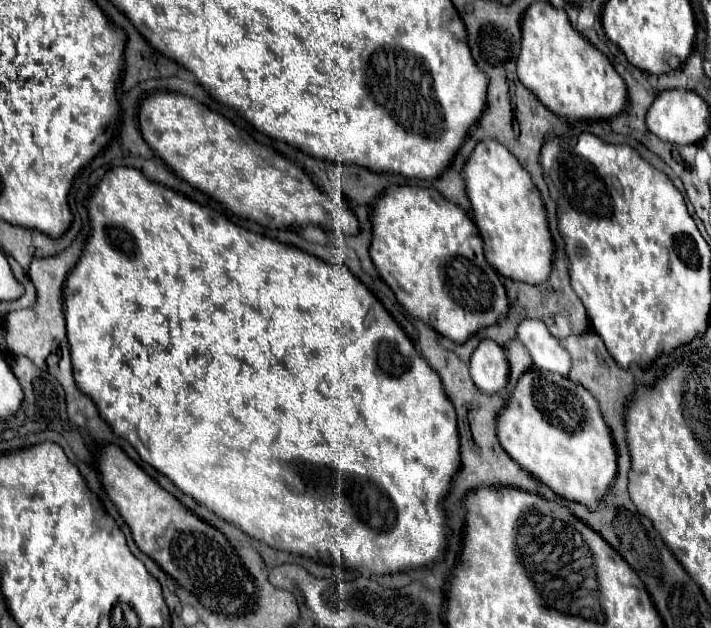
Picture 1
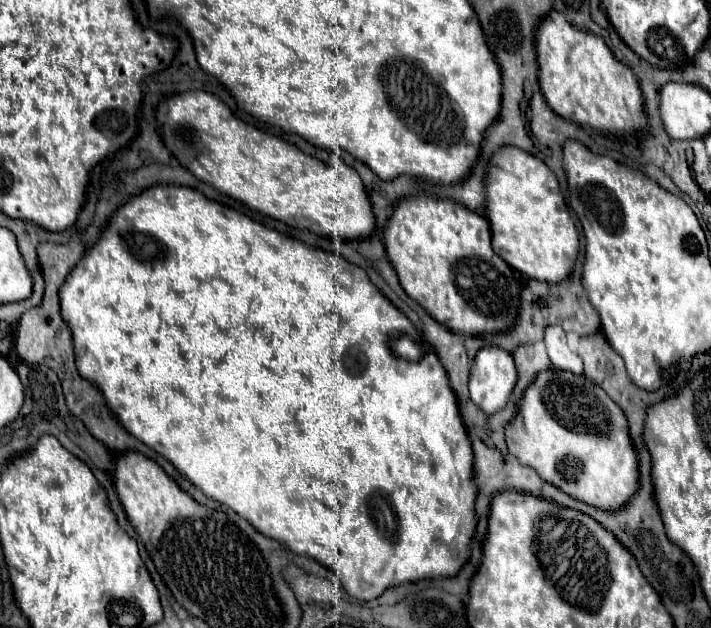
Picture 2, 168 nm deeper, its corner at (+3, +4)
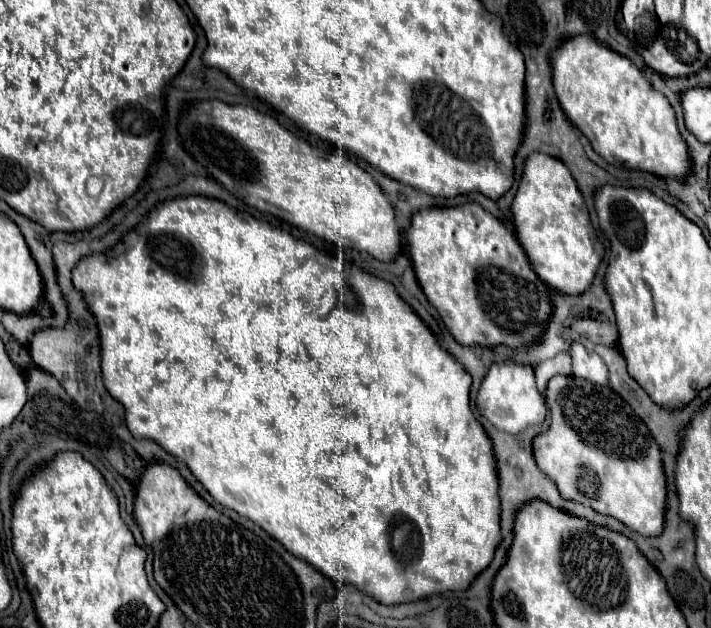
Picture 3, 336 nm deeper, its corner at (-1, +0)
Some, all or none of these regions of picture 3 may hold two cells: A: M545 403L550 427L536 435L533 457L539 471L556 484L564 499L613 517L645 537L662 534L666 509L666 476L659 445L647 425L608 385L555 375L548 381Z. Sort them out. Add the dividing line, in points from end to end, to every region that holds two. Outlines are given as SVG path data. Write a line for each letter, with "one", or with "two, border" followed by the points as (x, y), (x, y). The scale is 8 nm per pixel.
A: one

